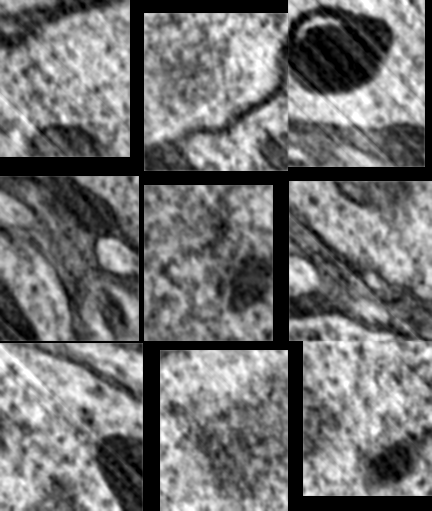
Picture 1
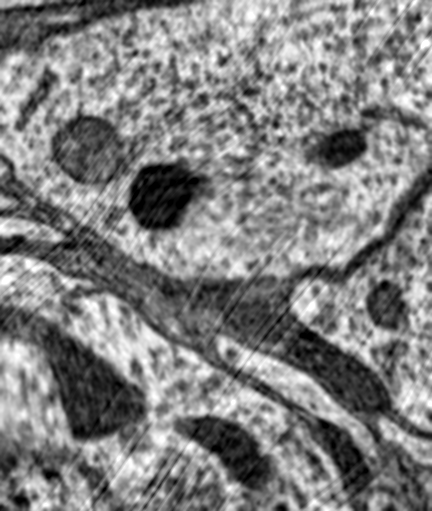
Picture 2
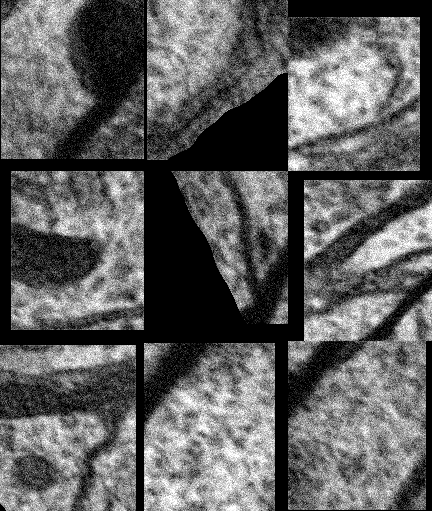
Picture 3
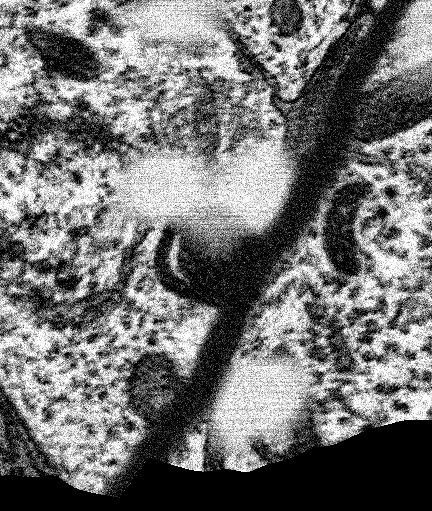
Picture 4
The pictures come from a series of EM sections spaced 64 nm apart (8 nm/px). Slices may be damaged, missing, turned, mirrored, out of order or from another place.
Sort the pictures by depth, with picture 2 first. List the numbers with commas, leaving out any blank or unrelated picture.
2, 3, 1, 4

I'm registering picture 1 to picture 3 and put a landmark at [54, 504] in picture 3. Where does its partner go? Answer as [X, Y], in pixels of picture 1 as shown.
[281, 114]

